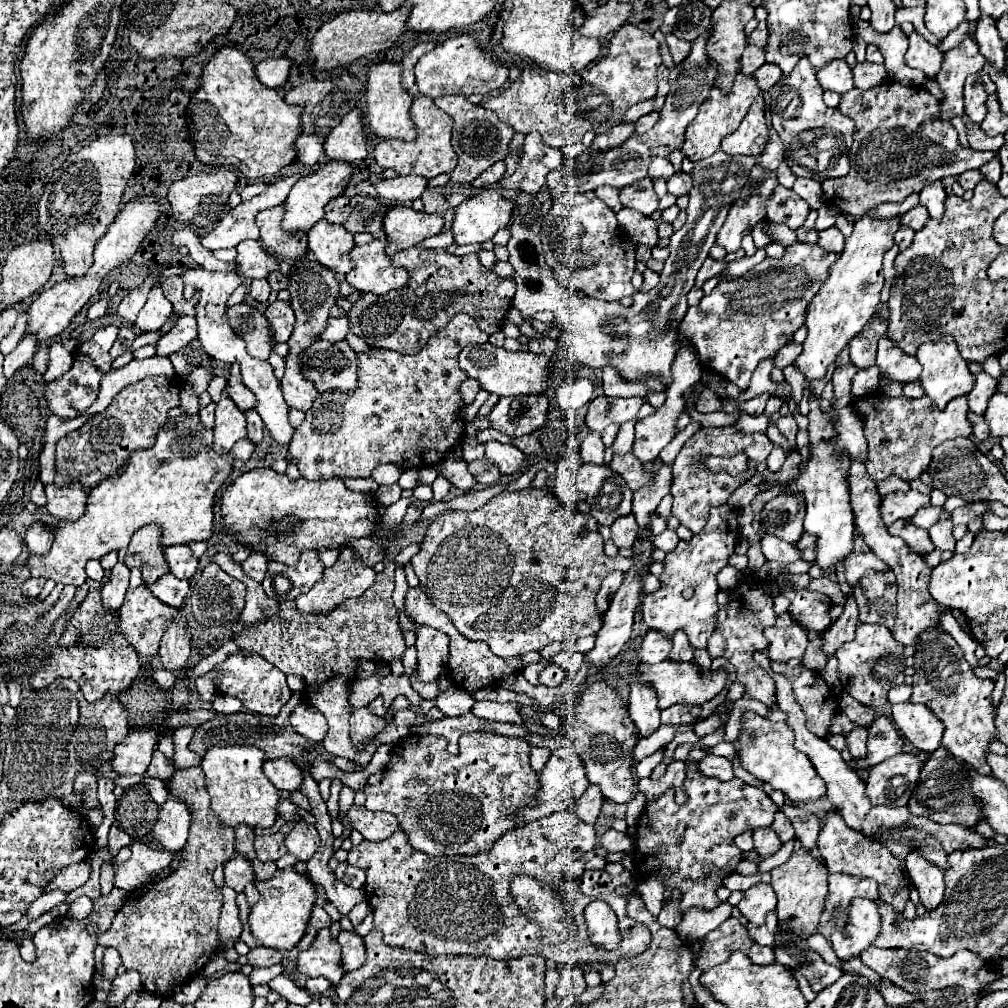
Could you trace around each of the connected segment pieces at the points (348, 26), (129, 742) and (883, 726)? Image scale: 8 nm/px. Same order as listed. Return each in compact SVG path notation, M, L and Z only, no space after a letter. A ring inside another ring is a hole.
M409 4L399 6L395 12L365 12L365 10L351 10L351 12L341 12L333 20L325 22L313 42L311 42L311 52L315 58L315 68L317 70L331 70L337 66L345 66L361 56L367 56L371 52L381 52L393 46L393 42L405 32L405 20L411 12Z
M157 728L133 730L117 748L111 760L117 776L135 776L145 774L153 750L157 746Z
M889 716L875 718L875 724L871 724L871 728L869 728L867 748L869 748L869 756L865 760L855 760L853 762L855 770L871 768L871 766L883 762L885 758L903 750L903 736L893 726Z

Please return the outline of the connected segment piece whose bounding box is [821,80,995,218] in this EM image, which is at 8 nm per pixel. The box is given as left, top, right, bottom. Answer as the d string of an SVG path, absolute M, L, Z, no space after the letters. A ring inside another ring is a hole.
M885 80L869 90L851 88L841 94L839 110L855 122L853 146L849 148L851 170L843 178L823 180L821 186L825 200L835 204L843 214L861 218L867 210L883 202L903 202L935 180L977 170L995 158L995 152L963 148L955 136L955 128L939 122L937 98L919 90L923 88ZM941 148L947 152L943 154Z

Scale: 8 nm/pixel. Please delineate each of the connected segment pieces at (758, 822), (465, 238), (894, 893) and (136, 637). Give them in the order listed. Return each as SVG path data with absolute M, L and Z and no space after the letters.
M685 762L685 782L683 790L687 792L689 800L679 806L675 802L675 788L669 788L663 796L649 802L637 822L637 836L635 836L635 870L633 874L639 880L647 878L659 878L659 872L665 868L671 874L663 878L665 896L669 896L673 890L681 892L679 900L679 912L687 912L689 908L701 908L701 910L713 910L721 902L715 896L715 890L723 886L723 880L735 872L735 866L743 860L743 852L735 846L735 836L745 832L747 828L755 826L769 826L773 822L773 814L777 812L777 806L773 800L759 788L753 788L739 778L733 778L731 782L721 782L719 778L707 778L699 772L697 762Z
M485 190L455 208L453 236L455 244L481 244L491 240L499 228L505 228L511 216L511 202L495 190Z
M833 812L819 834L817 840L817 848L827 864L827 870L833 872L845 872L845 874L855 874L859 878L873 878L879 884L879 900L881 902L889 902L895 906L895 910L903 910L905 902L909 898L909 888L911 888L911 880L907 876L907 868L903 860L897 860L889 850L881 850L879 844L873 844L867 836L863 836L861 832L851 830L843 818L839 816L839 812Z
M141 584L135 590L127 590L125 602L119 608L119 620L121 620L119 626L121 626L121 632L125 634L127 642L133 644L133 648L137 650L137 654L143 656L147 662L151 662L157 656L163 628L167 628L167 622L175 620L175 616L179 616L179 610L163 604L161 600L155 600L155 596L151 596L151 590Z

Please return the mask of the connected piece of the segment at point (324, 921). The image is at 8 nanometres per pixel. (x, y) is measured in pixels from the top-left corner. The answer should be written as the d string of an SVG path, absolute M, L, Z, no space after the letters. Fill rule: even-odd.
M315 906L313 912L311 912L311 918L309 918L307 932L305 932L305 936L301 938L301 942L297 944L297 948L299 948L299 950L309 948L309 944L311 944L313 938L315 938L315 934L317 934L321 928L329 928L329 926L331 926L331 918L329 918L329 914L327 914L321 906Z

